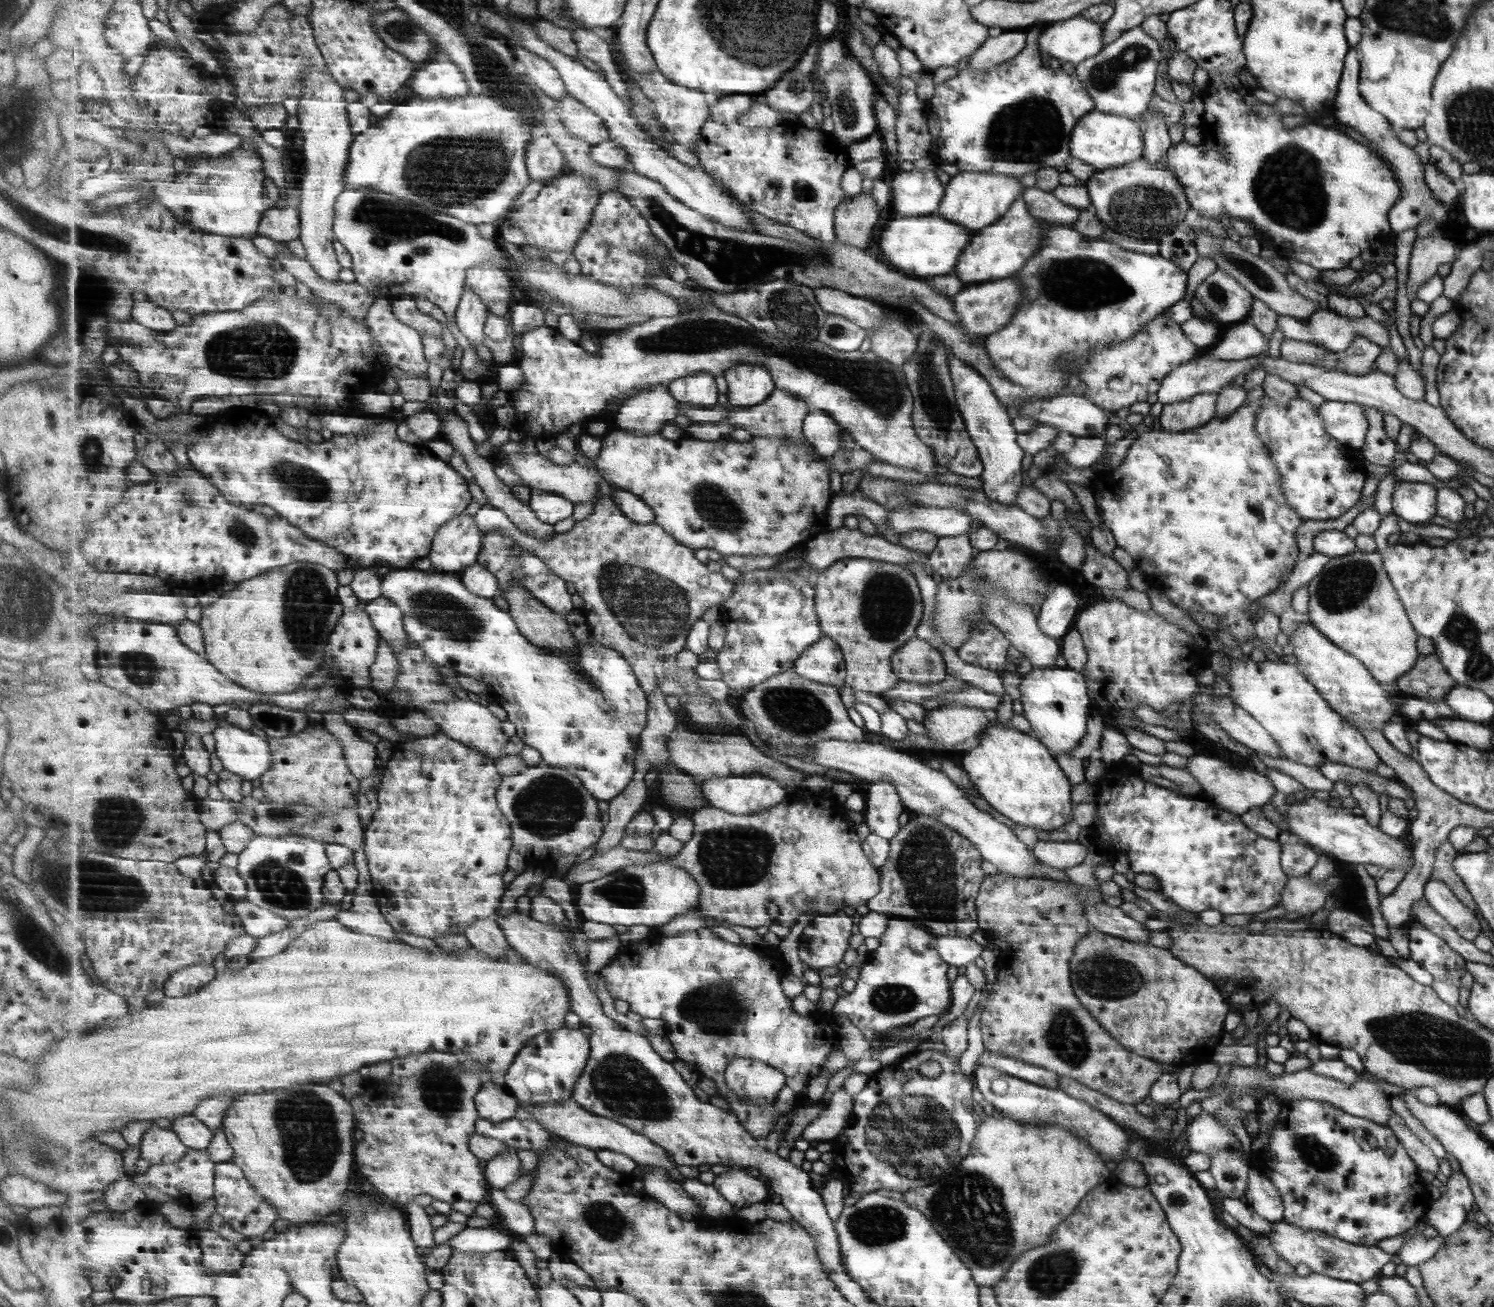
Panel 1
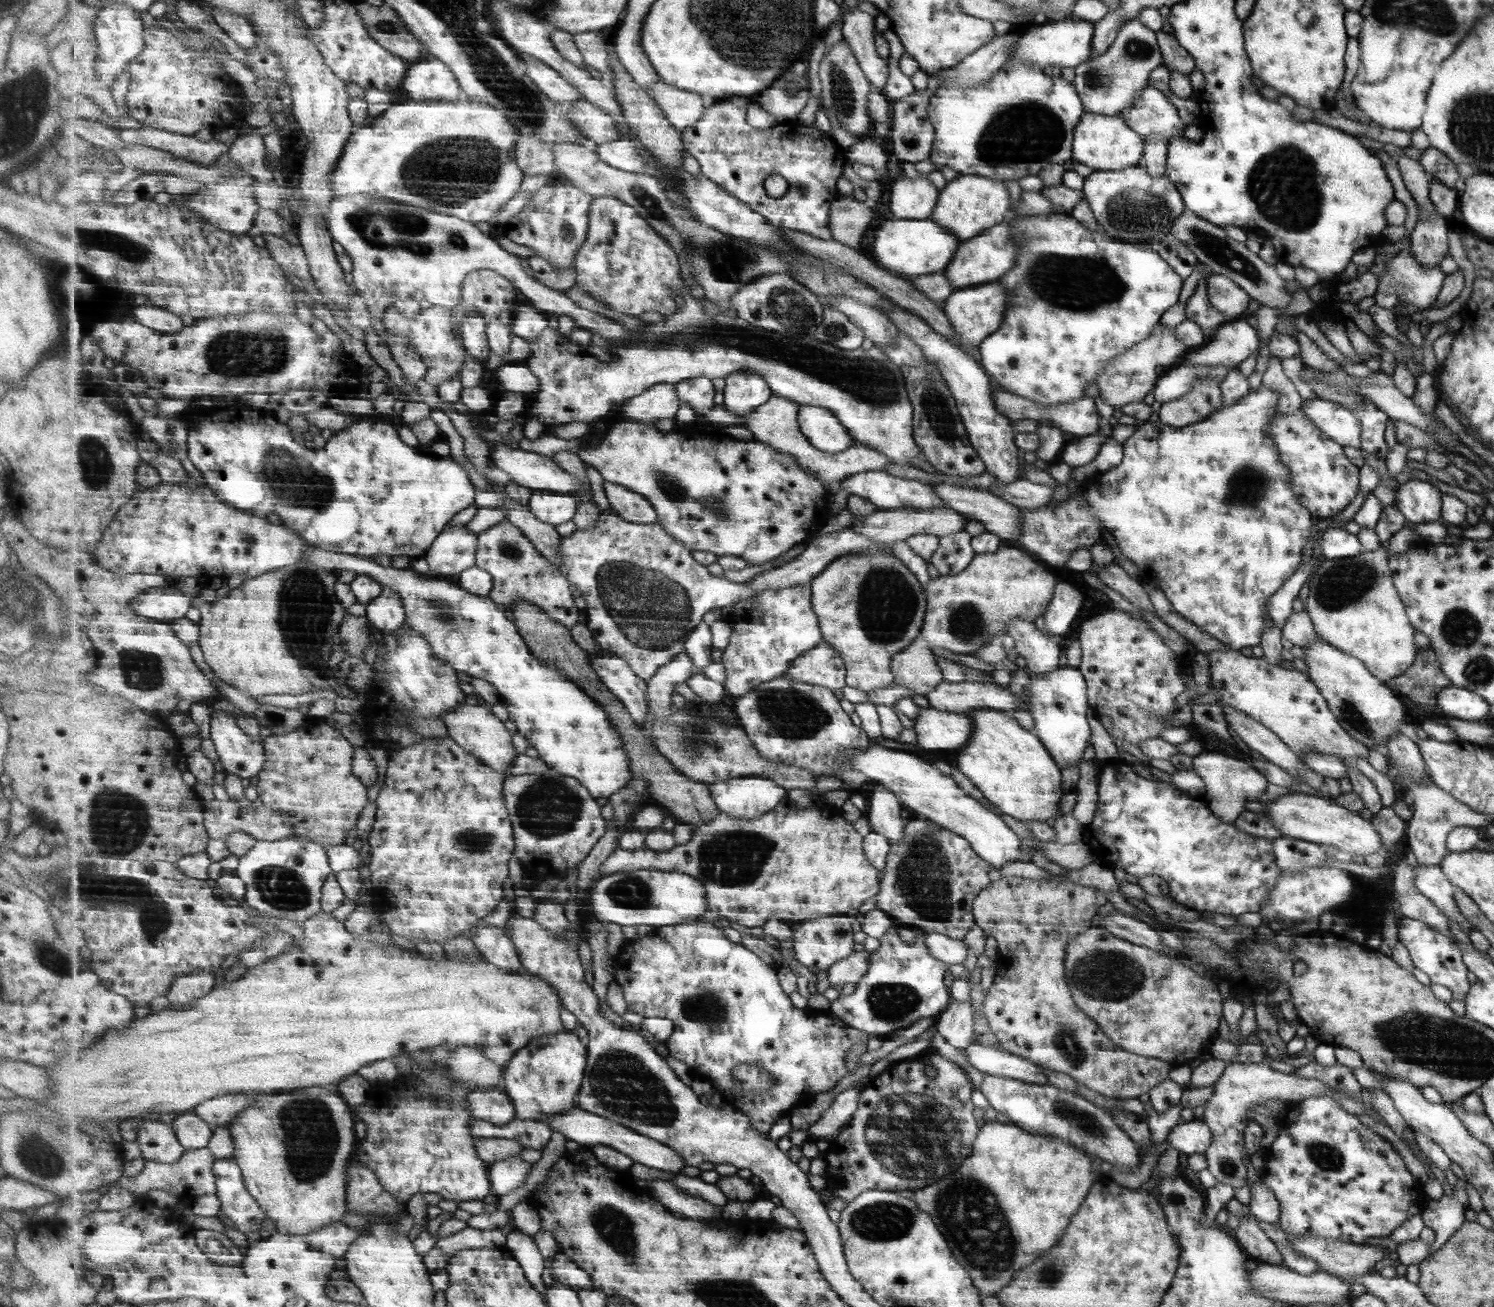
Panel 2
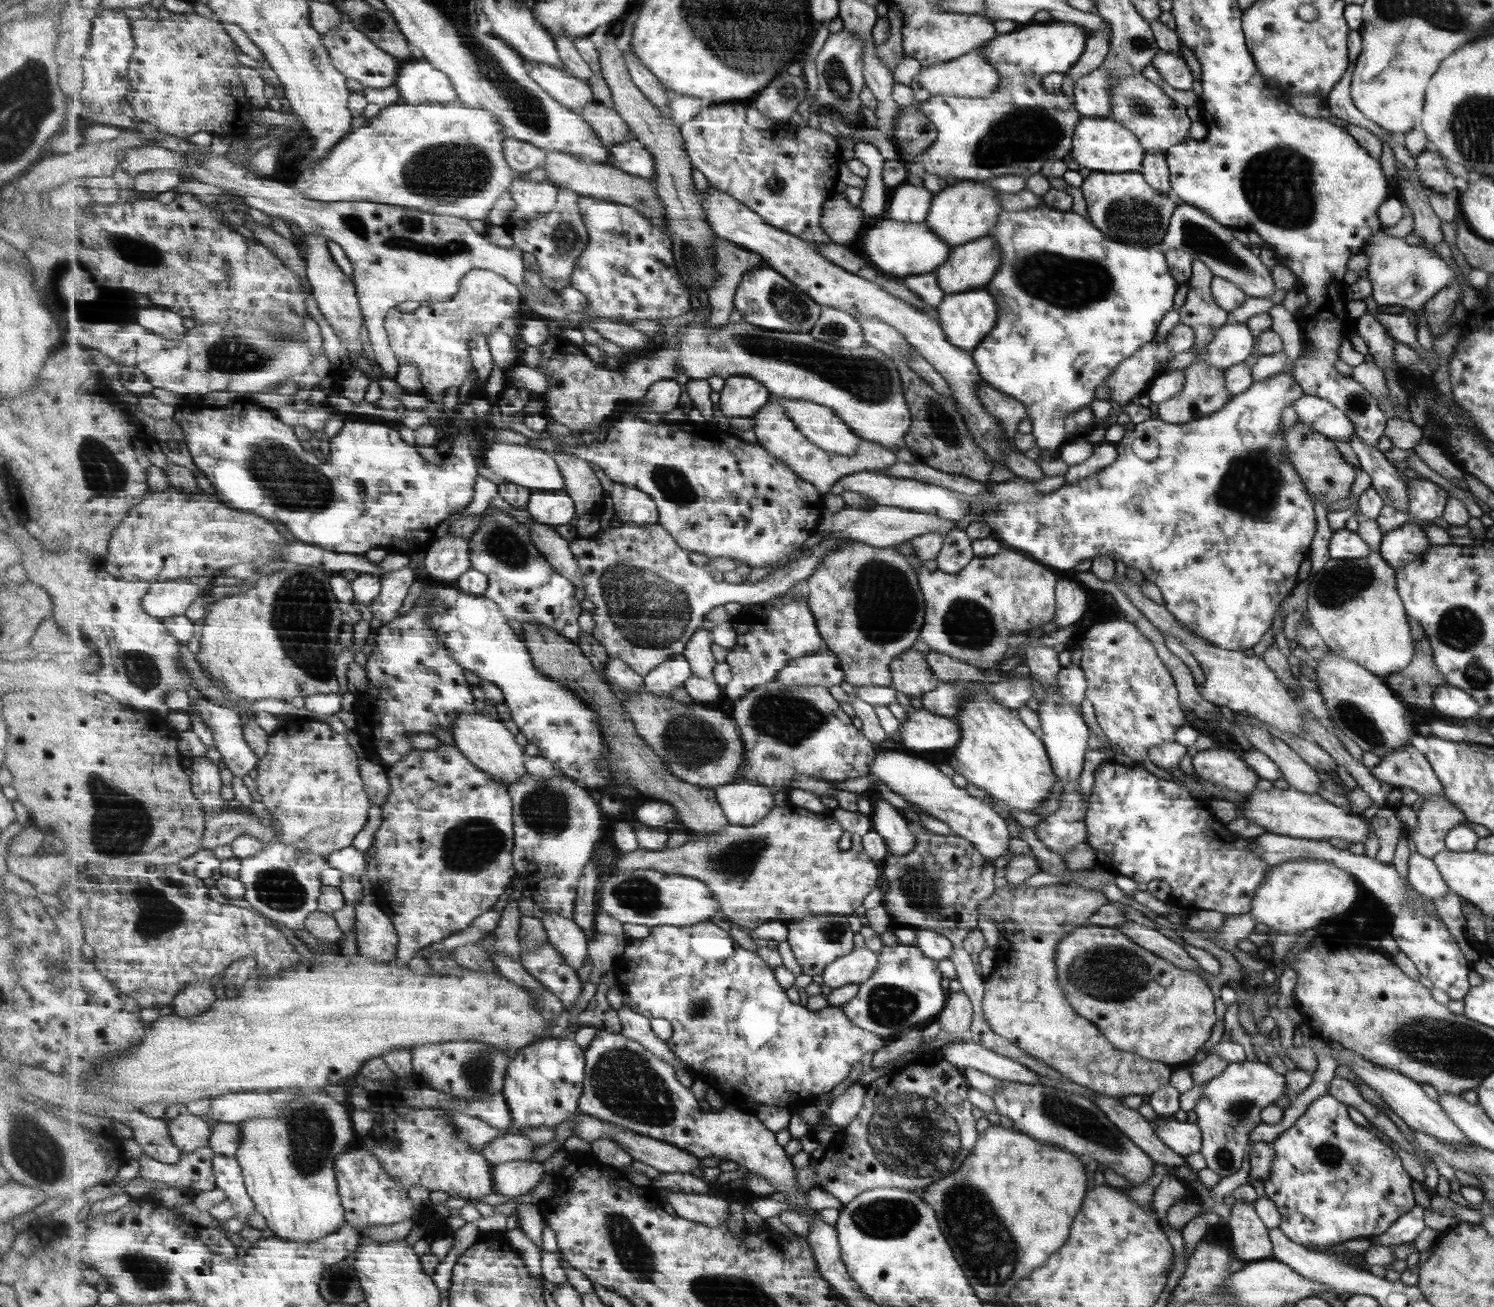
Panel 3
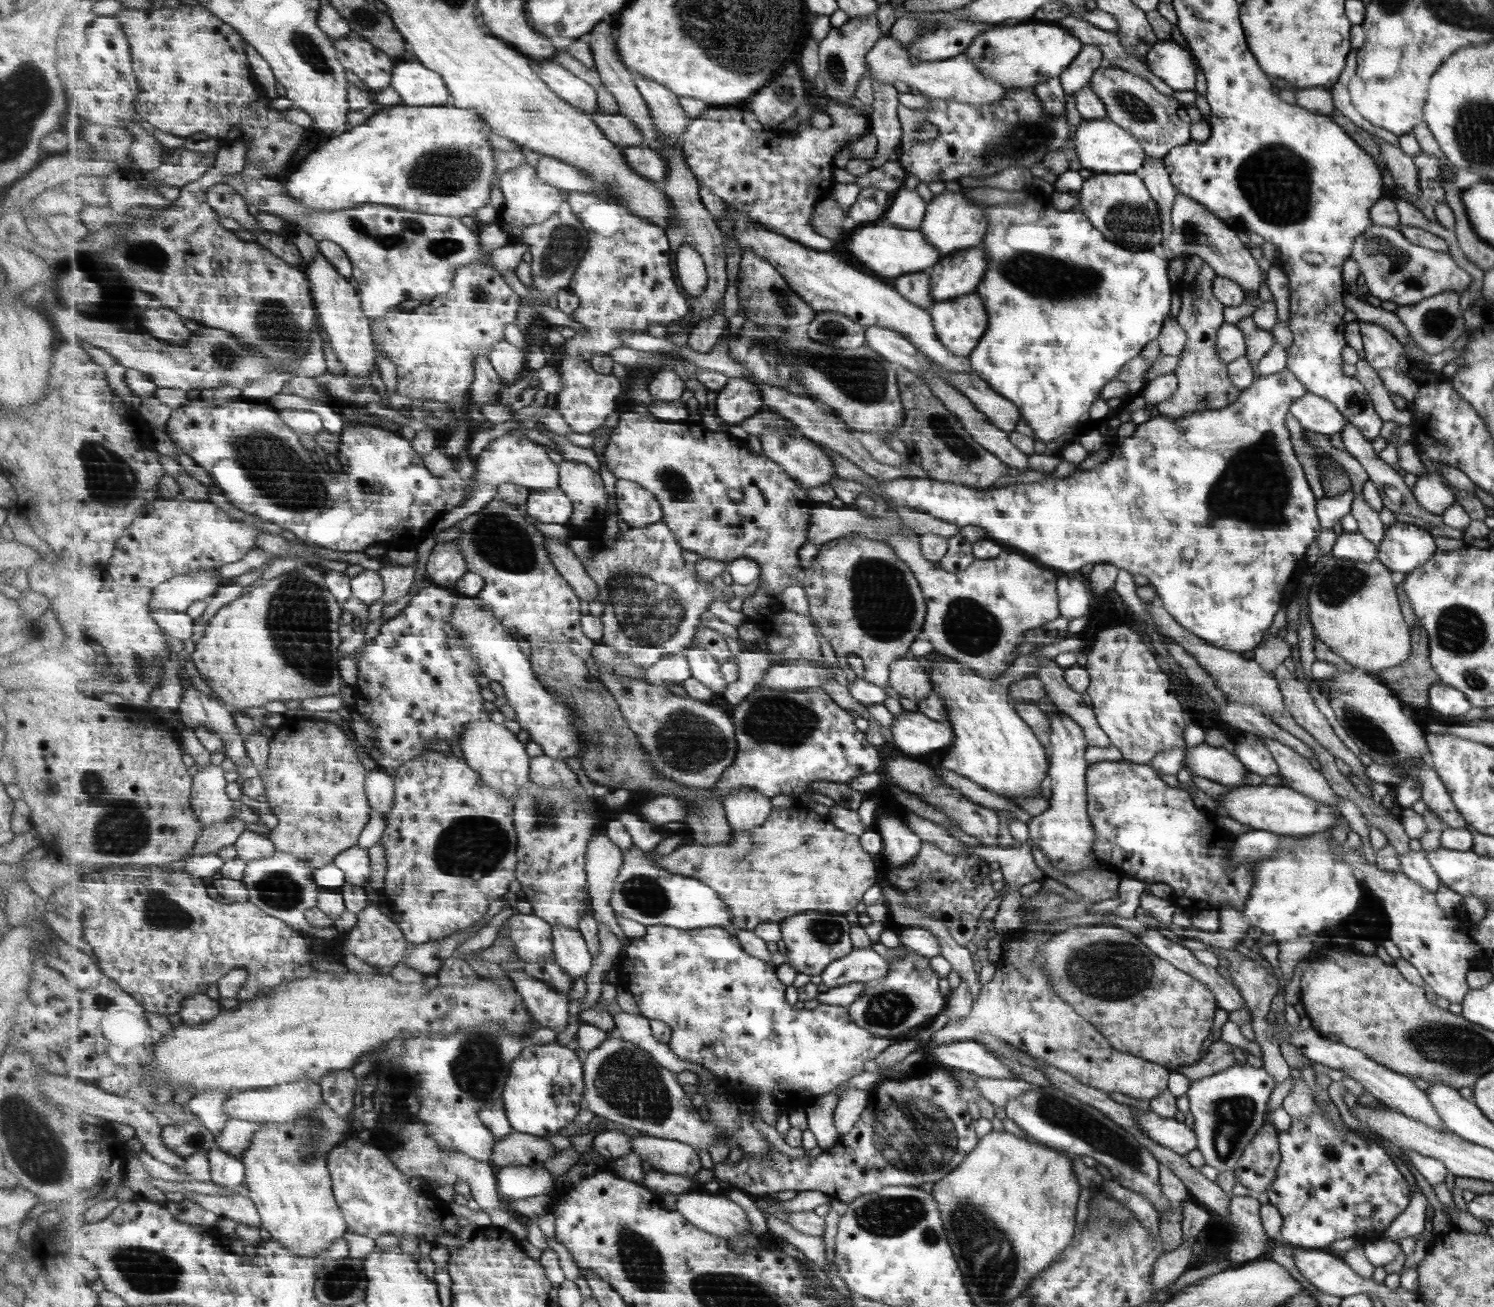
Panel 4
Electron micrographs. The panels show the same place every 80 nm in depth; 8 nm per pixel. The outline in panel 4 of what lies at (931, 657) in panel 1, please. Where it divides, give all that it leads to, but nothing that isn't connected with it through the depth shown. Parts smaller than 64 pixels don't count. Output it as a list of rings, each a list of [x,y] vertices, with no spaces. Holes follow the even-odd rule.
[[[905,656],[893,661],[888,668],[888,685],[899,694],[917,703],[932,692],[929,674],[915,658]]]

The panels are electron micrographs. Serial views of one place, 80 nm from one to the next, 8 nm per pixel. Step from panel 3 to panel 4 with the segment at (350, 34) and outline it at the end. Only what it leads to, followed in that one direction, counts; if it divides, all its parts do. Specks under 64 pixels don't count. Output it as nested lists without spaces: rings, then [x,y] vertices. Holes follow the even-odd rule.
[[[360,34],[334,41],[337,56],[346,70],[351,70],[372,91],[392,86],[392,72],[396,64],[385,52]]]

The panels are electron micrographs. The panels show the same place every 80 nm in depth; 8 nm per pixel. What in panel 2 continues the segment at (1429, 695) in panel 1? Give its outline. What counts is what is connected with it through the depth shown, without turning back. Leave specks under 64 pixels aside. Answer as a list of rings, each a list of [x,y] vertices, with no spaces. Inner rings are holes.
[[[1429,647],[1417,649],[1412,665],[1399,677],[1392,679],[1395,692],[1415,704],[1431,707],[1436,706],[1440,690],[1451,685],[1450,679],[1437,662],[1436,653]]]

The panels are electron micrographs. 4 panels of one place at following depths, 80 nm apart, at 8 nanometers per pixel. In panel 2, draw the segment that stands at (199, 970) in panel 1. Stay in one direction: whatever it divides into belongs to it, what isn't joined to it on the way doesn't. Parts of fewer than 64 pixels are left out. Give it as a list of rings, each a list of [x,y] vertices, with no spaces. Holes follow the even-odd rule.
[[[196,970],[196,972],[189,974],[189,976],[179,978],[173,984],[167,998],[174,1006],[192,1004],[192,1002],[213,992],[217,982],[219,981],[215,979],[213,972],[199,972]]]

